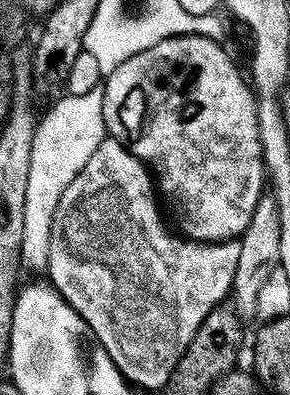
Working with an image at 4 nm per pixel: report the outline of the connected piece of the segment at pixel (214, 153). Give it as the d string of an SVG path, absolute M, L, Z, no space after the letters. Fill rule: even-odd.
M175 36L169 37L148 49L133 55L112 72L107 72L103 90L103 127L109 133L110 139L119 140L128 150L143 161L153 173L153 179L158 191L164 197L175 203L175 216L179 219L178 231L188 240L198 240L201 244L220 244L223 240L234 240L242 236L247 228L249 200L247 204L247 163L253 152L253 125L257 120L257 96L252 85L239 73L237 65L231 61L229 53L218 40L210 40L205 36Z

